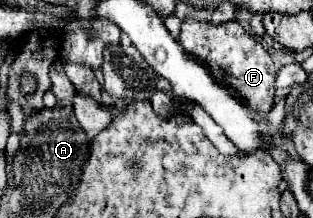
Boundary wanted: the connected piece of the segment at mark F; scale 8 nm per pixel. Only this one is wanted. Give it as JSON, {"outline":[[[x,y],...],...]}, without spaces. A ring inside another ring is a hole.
{"outline":[[[188,18],[182,22],[180,42],[186,52],[196,56],[200,62],[204,62],[212,72],[228,74],[228,76],[216,76],[218,82],[226,88],[232,88],[242,96],[252,110],[268,112],[274,102],[274,76],[276,68],[268,54],[268,50],[262,46],[262,42],[246,32],[238,22],[228,20],[222,24],[210,24],[204,20]]]}

